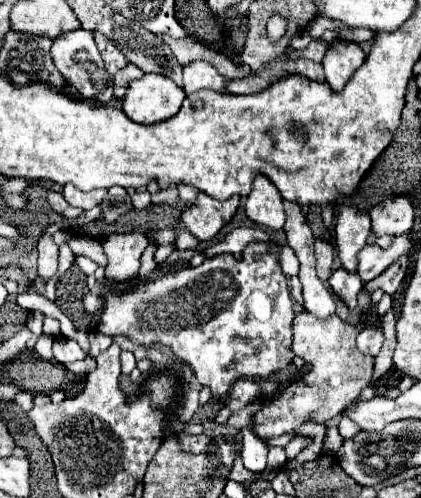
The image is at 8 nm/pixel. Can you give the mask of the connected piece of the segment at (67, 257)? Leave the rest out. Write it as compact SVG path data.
M64 243L64 245L60 245L60 267L58 267L58 271L56 271L56 279L60 279L70 267L72 267L72 263L74 263L74 253L70 251L70 247Z

